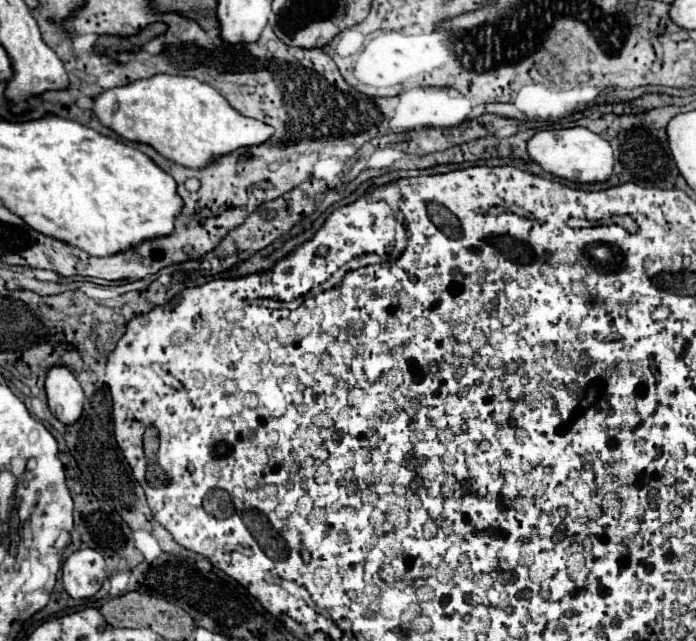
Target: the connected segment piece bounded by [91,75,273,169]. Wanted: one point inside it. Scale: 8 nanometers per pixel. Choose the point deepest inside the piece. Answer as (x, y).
(188, 122)

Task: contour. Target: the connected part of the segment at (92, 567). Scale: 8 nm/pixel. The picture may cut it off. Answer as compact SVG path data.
M79 549L63 563L63 587L73 599L95 595L105 579L105 559L95 549Z

